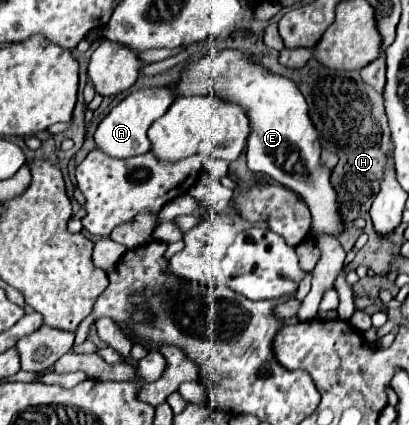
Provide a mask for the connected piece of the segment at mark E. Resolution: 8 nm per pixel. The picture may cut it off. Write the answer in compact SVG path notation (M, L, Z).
M225 49L221 53L217 53L215 57L203 57L199 61L195 61L191 67L187 67L183 71L181 81L177 83L177 95L199 95L199 93L217 93L227 101L233 103L241 103L243 109L247 111L249 119L251 119L251 135L247 139L247 163L249 169L255 173L263 173L271 179L275 179L277 183L285 185L287 189L295 191L301 201L305 201L305 205L309 207L311 213L311 231L315 235L333 235L339 237L341 235L341 227L343 227L343 219L339 213L339 203L337 203L337 193L331 185L331 169L321 165L321 141L319 141L319 133L309 117L309 107L305 103L305 97L301 95L301 91L297 89L297 85L293 85L291 79L279 77L269 73L267 69L263 69L257 63L249 63L249 57L243 55L241 51L231 51Z

